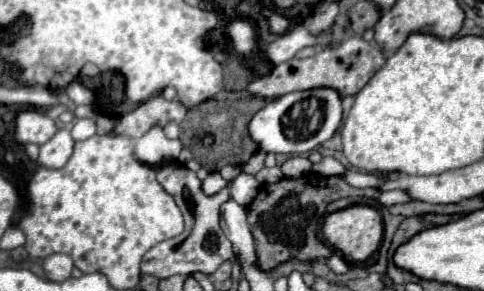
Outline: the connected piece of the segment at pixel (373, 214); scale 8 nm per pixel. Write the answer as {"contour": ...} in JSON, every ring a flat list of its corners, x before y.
{"contour":[[354,204,326,216,322,226,324,238,334,250,340,250,352,264,364,262,372,256,382,240,380,210]]}

